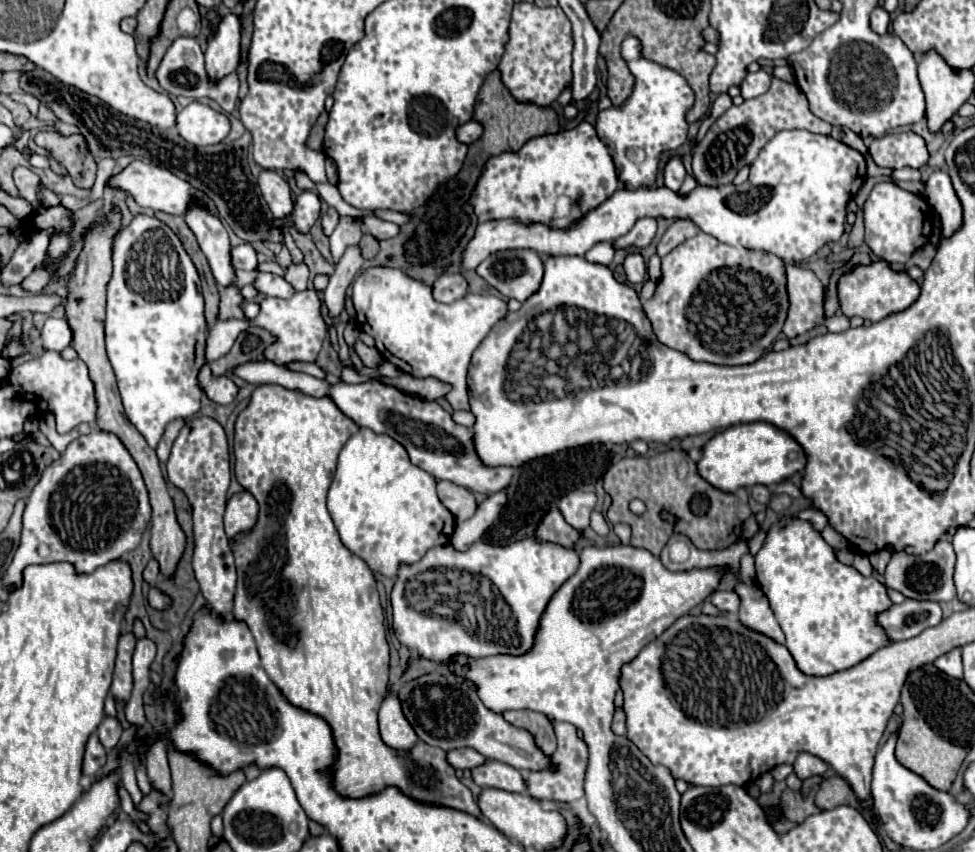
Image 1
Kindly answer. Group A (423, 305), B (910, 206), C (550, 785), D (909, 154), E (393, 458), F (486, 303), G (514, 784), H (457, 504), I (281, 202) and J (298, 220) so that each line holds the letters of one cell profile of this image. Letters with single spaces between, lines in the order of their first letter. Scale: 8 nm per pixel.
A F
B
C
D
E
G
H
I
J

